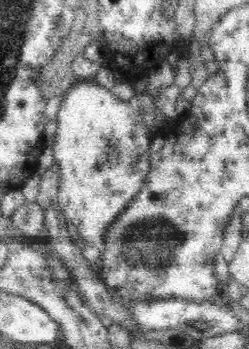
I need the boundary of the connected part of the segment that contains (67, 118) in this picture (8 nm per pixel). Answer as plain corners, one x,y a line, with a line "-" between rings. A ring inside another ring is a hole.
95,80
79,81
61,96
62,103
57,114
58,129
54,141
55,162
59,164
59,189
57,202
68,222
77,228
87,245
105,239
109,225
125,211
139,193
145,173
149,173
149,147
156,143
142,123
139,107
135,101
119,100
111,90

